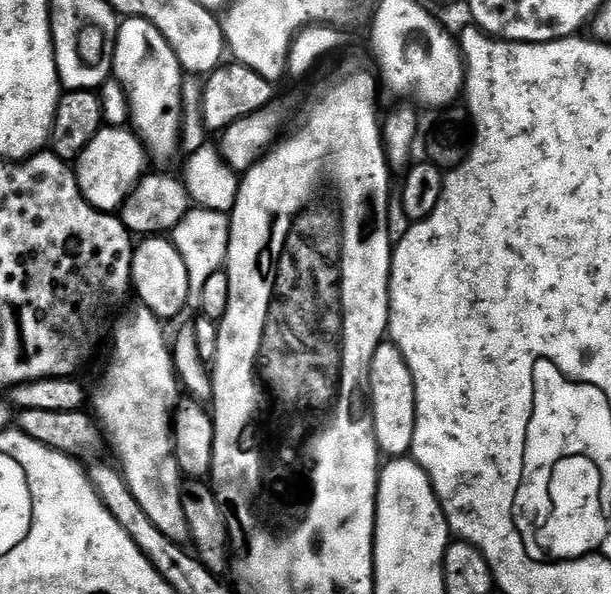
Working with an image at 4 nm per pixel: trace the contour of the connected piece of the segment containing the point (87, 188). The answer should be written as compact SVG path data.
M103 127L83 147L75 162L77 182L91 207L104 213L116 214L124 202L132 195L147 173L145 164L151 161L146 145L136 132L129 127Z

